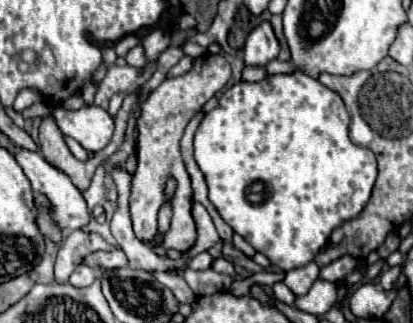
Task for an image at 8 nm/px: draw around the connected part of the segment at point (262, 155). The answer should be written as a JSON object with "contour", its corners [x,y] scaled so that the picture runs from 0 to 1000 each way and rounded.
{"contour":[[[707,226],[707,232],[649,232],[639,251],[630,257],[591,257],[581,251],[576,263],[557,269],[538,300],[533,300],[533,331],[508,344],[494,375],[484,381],[475,424],[470,424],[470,492],[484,511],[484,529],[499,548],[499,573],[504,573],[504,616],[508,628],[523,641],[523,653],[533,659],[533,672],[567,709],[567,721],[586,728],[625,783],[639,783],[668,827],[678,827],[683,839],[702,839],[702,833],[722,833],[746,820],[751,808],[760,808],[760,796],[770,789],[775,765],[794,746],[804,709],[814,709],[818,697],[828,697],[833,684],[862,672],[881,635],[896,616],[906,560],[910,560],[910,486],[896,461],[867,455],[847,437],[843,424],[843,393],[847,393],[847,356],[833,331],[833,313],[799,276],[789,276],[775,251],[760,251],[755,238],[741,238],[736,226]]]}

